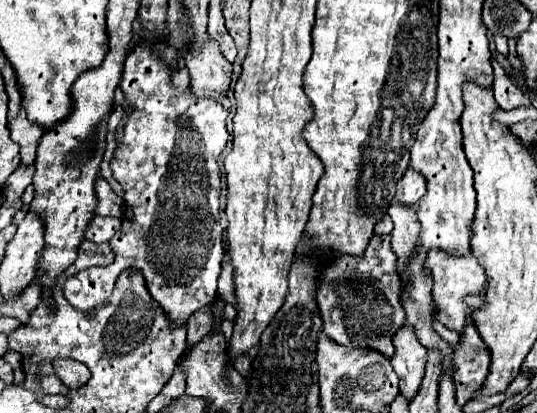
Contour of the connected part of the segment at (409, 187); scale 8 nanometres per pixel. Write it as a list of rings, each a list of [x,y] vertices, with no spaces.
[[[408,168],[406,174],[400,178],[400,182],[396,184],[396,200],[402,206],[416,206],[418,200],[424,196],[424,192],[426,192],[424,176],[412,172],[412,168]]]

